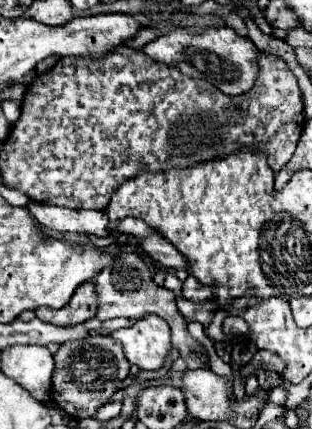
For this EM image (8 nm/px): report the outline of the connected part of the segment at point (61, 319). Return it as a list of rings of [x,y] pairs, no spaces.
[[[89,282],[89,284],[81,284],[77,288],[77,292],[73,294],[73,298],[63,308],[55,310],[55,308],[43,306],[43,308],[37,308],[35,314],[39,320],[45,320],[55,326],[73,326],[73,324],[93,318],[95,306],[97,306],[95,286],[93,286],[93,282]]]

